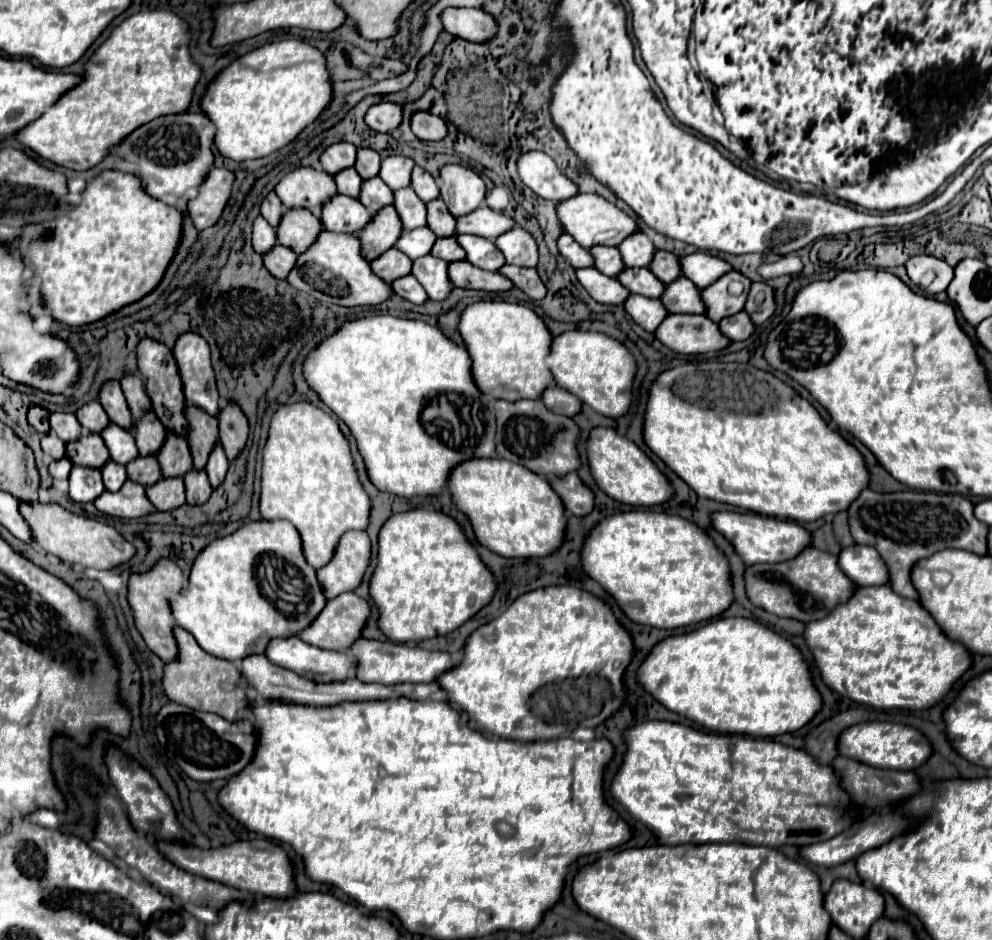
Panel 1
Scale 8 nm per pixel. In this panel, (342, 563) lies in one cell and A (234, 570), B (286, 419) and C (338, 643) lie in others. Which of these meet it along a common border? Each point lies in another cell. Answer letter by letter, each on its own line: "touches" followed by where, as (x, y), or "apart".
A: touches (320, 586)
B: touches (338, 545)
C: touches (340, 593)

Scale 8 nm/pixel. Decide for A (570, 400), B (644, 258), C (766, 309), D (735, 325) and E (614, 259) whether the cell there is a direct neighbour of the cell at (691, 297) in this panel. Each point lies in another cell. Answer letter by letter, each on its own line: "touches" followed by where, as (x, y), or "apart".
A: apart
B: apart
C: apart
D: apart
E: apart

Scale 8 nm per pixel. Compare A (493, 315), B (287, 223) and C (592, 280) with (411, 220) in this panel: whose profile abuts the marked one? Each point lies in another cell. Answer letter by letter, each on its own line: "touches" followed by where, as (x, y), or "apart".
A: apart
B: apart
C: apart

